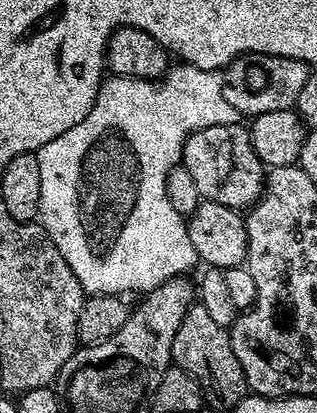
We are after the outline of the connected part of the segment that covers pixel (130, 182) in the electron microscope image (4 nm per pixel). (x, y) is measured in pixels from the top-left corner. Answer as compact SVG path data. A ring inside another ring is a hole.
M182 62L170 66L160 82L132 79L127 75L106 78L95 97L95 105L91 105L91 113L87 113L83 121L71 125L67 133L59 133L55 141L47 141L47 145L36 151L41 206L39 222L51 237L55 249L63 253L63 261L67 261L71 273L75 273L86 293L148 293L169 279L184 276L185 270L198 262L186 220L175 213L175 205L167 201L165 182L170 169L180 164L181 150L191 133L207 129L207 125L241 123L242 119L242 114L227 103L222 76L218 72Z

